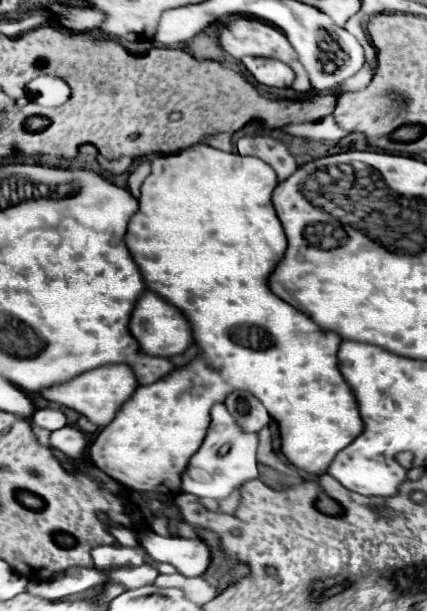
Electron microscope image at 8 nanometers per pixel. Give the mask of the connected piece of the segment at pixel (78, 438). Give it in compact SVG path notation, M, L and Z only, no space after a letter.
M64 426L60 430L54 430L50 434L50 446L64 452L66 456L74 458L78 462L78 468L86 468L86 466L92 466L90 462L82 462L80 456L86 448L86 440L84 440L84 434L74 428L74 426Z

